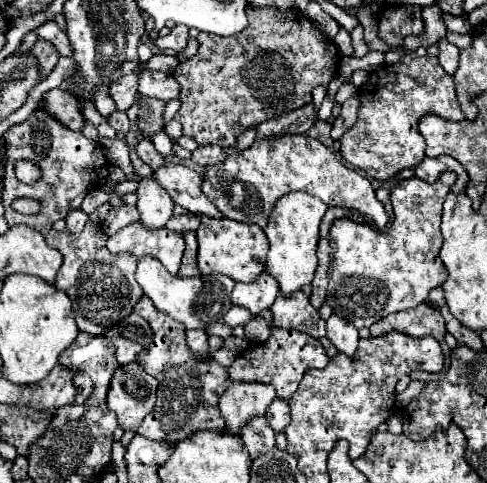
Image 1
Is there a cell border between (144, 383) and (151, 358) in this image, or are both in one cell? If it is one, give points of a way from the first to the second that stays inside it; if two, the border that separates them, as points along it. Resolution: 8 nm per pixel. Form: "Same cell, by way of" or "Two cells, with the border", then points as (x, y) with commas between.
Two cells, with the border (136, 431), (142, 420), (154, 409), (159, 386), (158, 379), (150, 376), (137, 361)

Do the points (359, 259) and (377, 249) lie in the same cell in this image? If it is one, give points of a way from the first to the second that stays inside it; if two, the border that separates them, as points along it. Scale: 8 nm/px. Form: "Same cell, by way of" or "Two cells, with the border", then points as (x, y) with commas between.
Same cell, by way of (376, 263)

